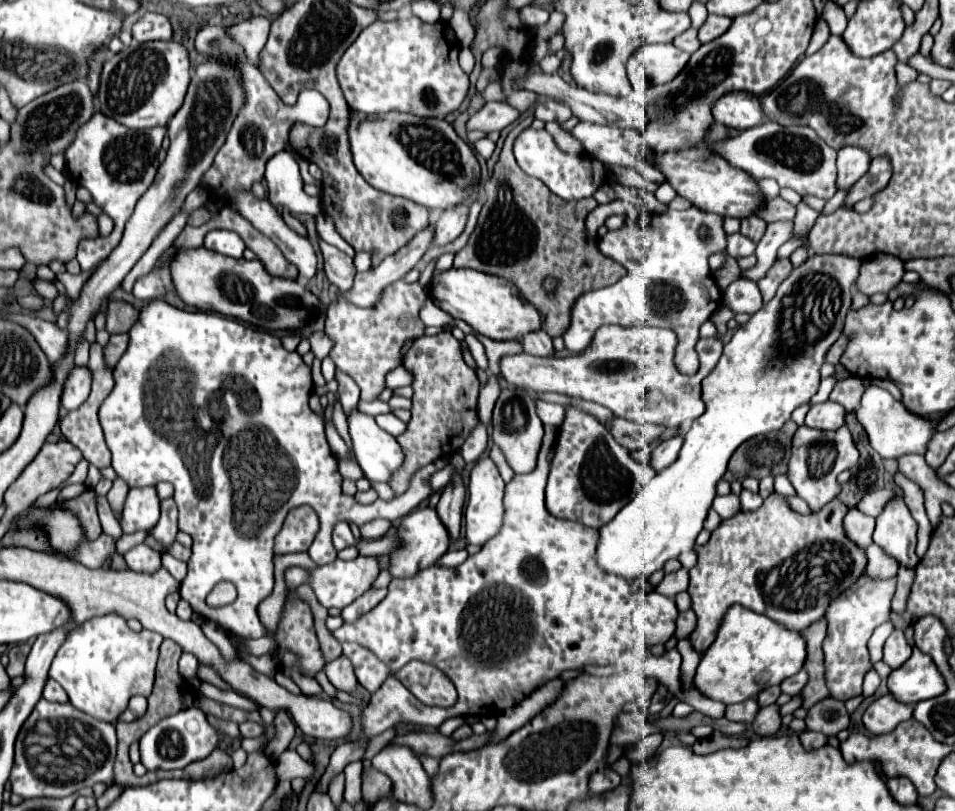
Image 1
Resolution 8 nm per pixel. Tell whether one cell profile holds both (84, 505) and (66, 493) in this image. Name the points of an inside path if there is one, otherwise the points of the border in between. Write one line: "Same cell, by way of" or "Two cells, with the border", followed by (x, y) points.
Two cells, with the border (62, 502), (79, 497), (80, 495), (82, 495), (82, 493), (86, 492), (88, 488)

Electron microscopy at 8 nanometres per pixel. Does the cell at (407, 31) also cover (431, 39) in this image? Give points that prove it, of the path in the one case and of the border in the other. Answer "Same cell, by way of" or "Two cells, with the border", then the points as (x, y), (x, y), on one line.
Same cell, by way of (413, 37)

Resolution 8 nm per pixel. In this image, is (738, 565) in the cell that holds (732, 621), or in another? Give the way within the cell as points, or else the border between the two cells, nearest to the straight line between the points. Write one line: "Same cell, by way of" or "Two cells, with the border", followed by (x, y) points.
Two cells, with the border (706, 651), (716, 638), (718, 626), (724, 613), (732, 605), (743, 605), (746, 609), (766, 615), (772, 621)

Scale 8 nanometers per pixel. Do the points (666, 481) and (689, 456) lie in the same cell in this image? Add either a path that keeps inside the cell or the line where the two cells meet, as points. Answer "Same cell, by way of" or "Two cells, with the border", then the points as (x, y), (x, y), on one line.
Same cell, by way of (680, 470)

